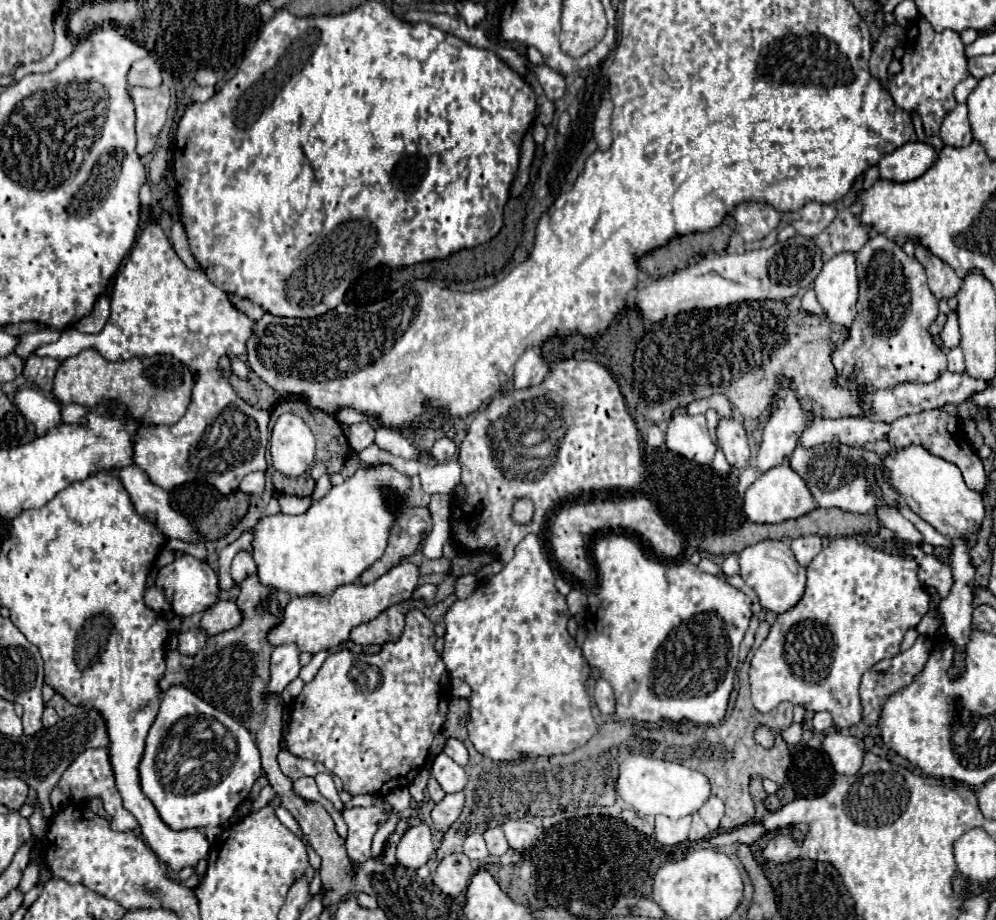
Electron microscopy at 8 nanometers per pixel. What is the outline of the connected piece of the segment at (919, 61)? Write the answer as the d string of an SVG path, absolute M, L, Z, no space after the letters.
M918 17L918 21L906 33L904 49L906 55L902 59L902 71L890 77L890 93L894 97L896 91L896 105L900 105L904 111L920 113L926 135L938 135L942 119L956 107L952 93L954 87L968 77L964 43L956 31L946 29L936 33L928 21Z

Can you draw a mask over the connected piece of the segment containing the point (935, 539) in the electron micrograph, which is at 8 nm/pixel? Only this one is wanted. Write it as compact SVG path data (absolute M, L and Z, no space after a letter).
M900 503L900 505L898 505L898 511L900 511L908 521L912 521L912 523L916 525L916 529L922 533L922 539L924 539L926 543L930 543L930 545L944 545L944 547L950 547L950 545L952 545L952 539L950 539L950 537L940 535L932 525L928 525L928 523L922 521L916 513L912 513L908 505L902 505L902 503Z

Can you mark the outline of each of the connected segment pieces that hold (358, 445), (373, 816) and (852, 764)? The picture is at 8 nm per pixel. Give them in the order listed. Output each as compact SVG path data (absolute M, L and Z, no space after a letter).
M352 425L348 439L354 449L368 449L374 439L374 429L368 425Z
M380 799L376 805L366 809L358 807L358 809L342 813L348 825L346 849L352 861L362 863L368 857L372 857L372 851L370 851L372 837L382 827L382 823L386 823L392 815L396 815L396 811L392 809L392 805L388 805L386 799Z
M828 733L826 739L822 741L822 749L828 753L836 773L840 775L856 775L860 765L862 765L862 755L864 755L864 747L862 741L852 737L852 735L844 735L844 733Z

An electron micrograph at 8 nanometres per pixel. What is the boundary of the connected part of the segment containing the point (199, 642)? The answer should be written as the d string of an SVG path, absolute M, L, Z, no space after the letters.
M188 629L178 633L178 649L184 655L196 655L206 645L206 633L202 629Z

